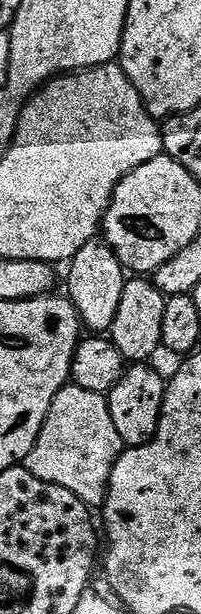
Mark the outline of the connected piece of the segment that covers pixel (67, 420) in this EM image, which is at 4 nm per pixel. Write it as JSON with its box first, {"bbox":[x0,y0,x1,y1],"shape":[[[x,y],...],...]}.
{"bbox":[25,384,124,508],"shape":[[[68,384],[54,397],[49,416],[25,465],[37,480],[69,488],[69,492],[73,492],[73,496],[80,498],[87,507],[99,508],[107,498],[109,476],[124,449],[106,395]]]}

